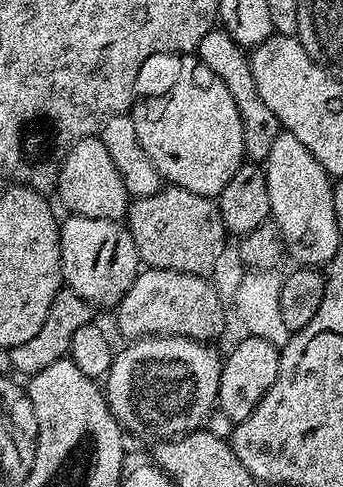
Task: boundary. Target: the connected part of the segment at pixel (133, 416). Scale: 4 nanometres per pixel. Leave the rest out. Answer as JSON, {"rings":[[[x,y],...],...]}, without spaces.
{"rings":[[[147,335],[143,339],[132,340],[125,348],[118,350],[113,357],[113,364],[109,370],[109,374],[104,376],[103,390],[105,400],[109,402],[111,413],[121,424],[126,432],[129,431],[133,435],[146,435],[149,441],[160,441],[163,439],[175,439],[179,435],[185,435],[188,431],[196,431],[208,420],[213,414],[217,405],[217,394],[219,393],[219,377],[221,376],[221,365],[223,359],[217,351],[208,342],[200,339],[192,339],[191,337],[183,337],[182,335]]]}

